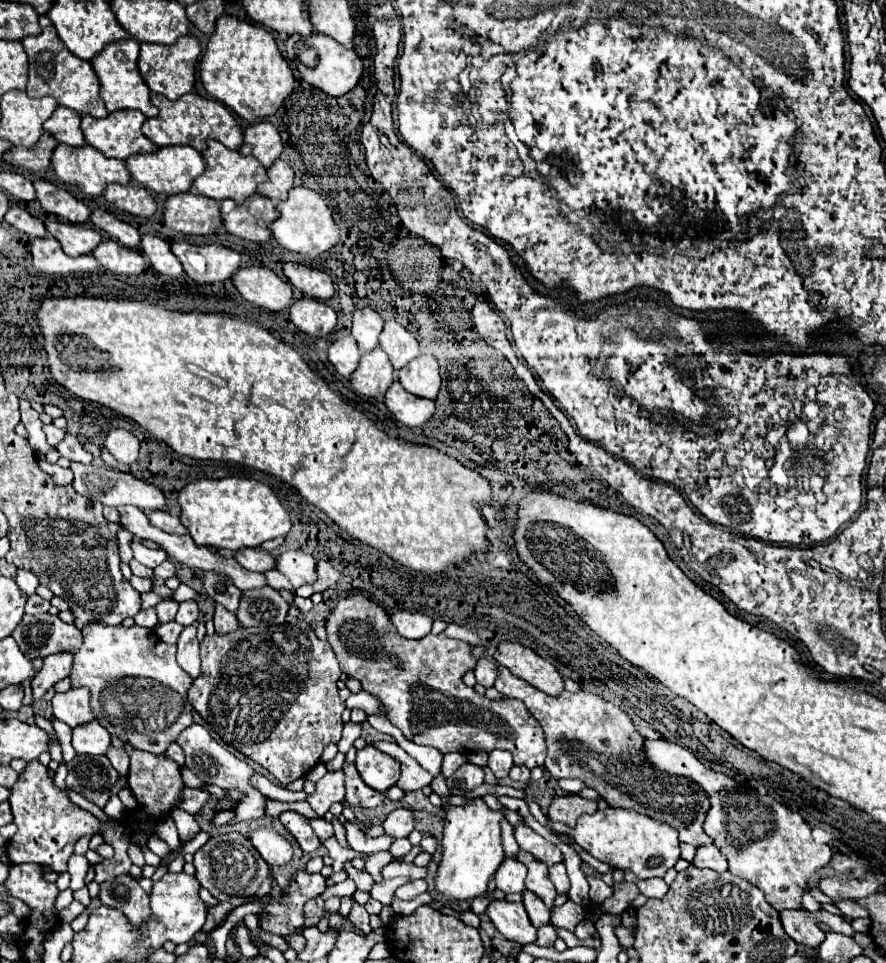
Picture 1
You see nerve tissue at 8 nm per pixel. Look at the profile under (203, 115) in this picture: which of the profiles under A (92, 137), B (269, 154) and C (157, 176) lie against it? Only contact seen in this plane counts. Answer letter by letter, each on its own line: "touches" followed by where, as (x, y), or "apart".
A: touches (148, 137)
B: touches (243, 140)
C: touches (183, 145)

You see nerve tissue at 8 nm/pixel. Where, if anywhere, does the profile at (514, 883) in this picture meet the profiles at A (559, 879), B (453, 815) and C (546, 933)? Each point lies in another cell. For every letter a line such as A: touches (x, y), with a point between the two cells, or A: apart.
A: apart
B: touches (499, 865)
C: apart

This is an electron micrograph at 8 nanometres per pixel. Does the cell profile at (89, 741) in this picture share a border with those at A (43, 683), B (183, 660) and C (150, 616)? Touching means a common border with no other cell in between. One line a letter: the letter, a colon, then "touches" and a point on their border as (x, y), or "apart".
A: apart
B: apart
C: apart

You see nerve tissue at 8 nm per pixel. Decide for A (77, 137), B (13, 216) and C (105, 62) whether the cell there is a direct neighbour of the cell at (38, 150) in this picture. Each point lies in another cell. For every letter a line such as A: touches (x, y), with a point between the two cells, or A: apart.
A: touches (52, 135)
B: apart
C: apart

